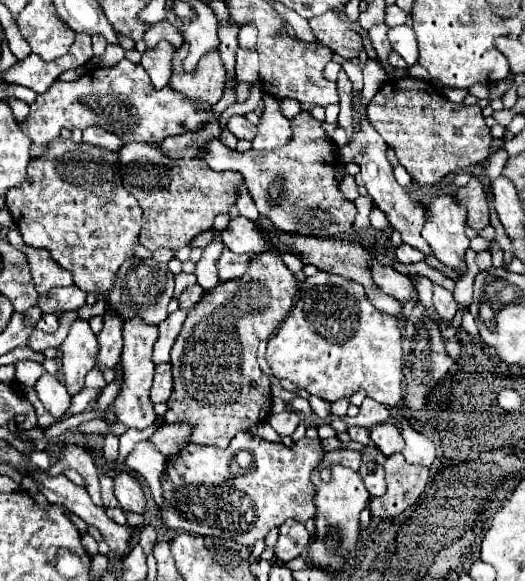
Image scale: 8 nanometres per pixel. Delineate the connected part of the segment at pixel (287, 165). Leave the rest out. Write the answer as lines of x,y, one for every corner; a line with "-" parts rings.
307,111
293,117
291,127
293,137
287,145
283,145
283,149
275,149
271,153
255,149
239,153
219,139
211,139
199,149
199,159
215,171
241,173
261,217
269,219
277,229
299,235
337,237
353,225
357,213
355,203
343,197
339,183
335,181
333,167
339,161
339,155
333,151
331,139
319,129
317,119

